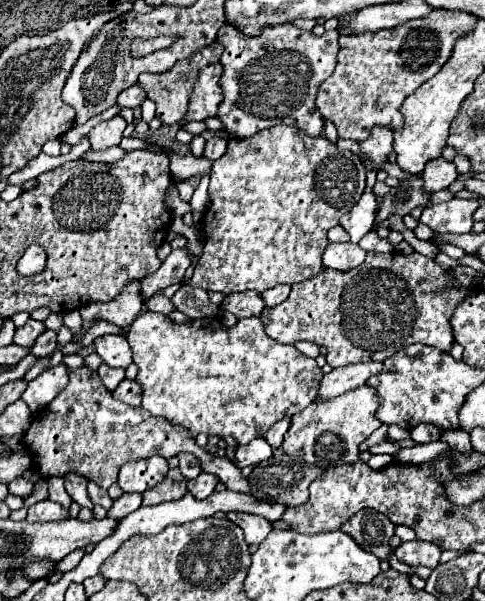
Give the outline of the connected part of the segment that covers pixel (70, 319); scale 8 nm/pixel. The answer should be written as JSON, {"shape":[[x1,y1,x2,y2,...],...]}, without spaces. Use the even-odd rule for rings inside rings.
{"shape":[[78,310,66,312,64,314,64,324,74,332,74,336,80,336,82,334,82,318,80,318,80,312]]}

